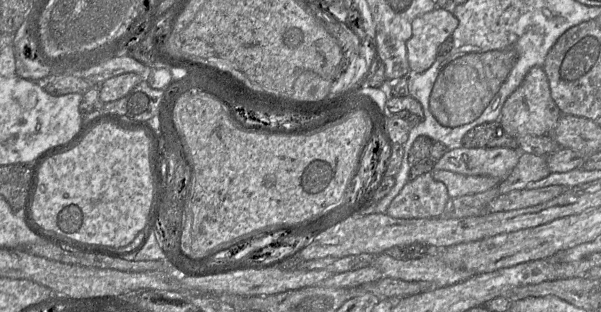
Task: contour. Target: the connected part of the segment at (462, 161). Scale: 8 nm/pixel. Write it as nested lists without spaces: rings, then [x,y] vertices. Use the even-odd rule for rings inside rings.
[[[507,147],[457,148],[448,150],[435,162],[434,169],[465,175],[506,179],[517,165],[519,149]]]

